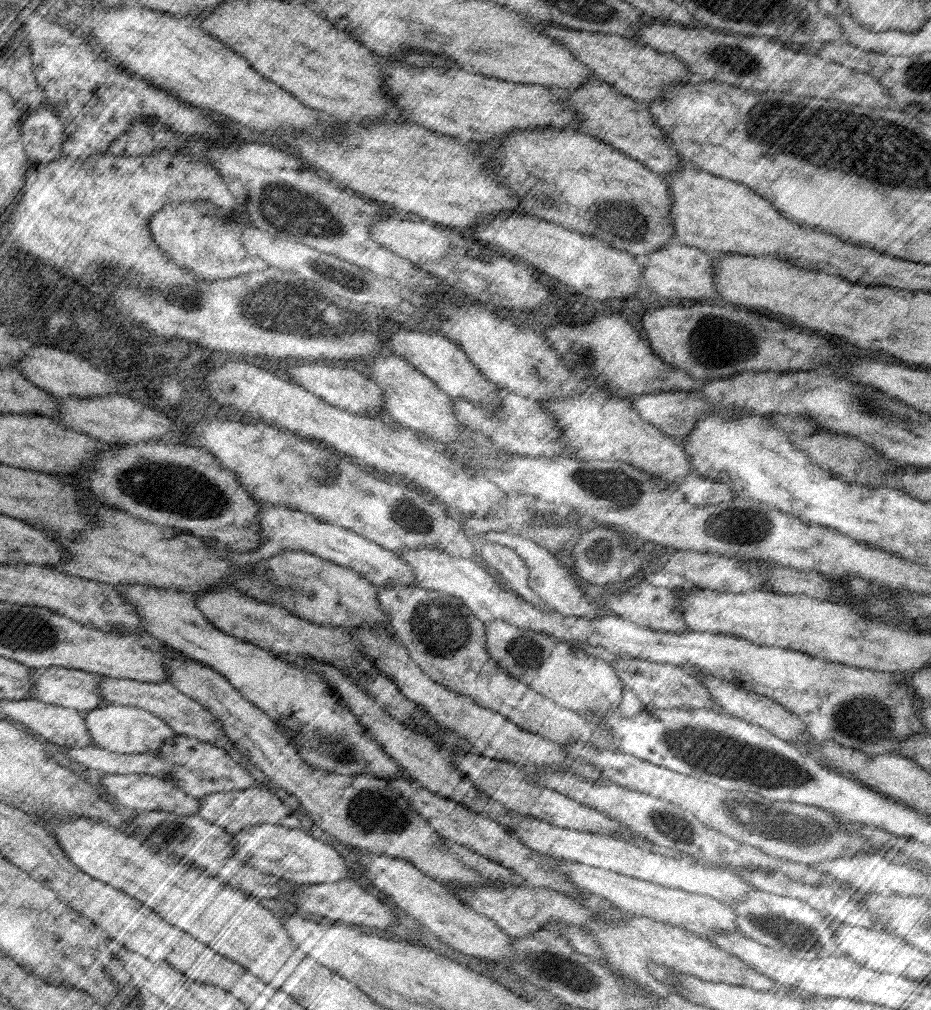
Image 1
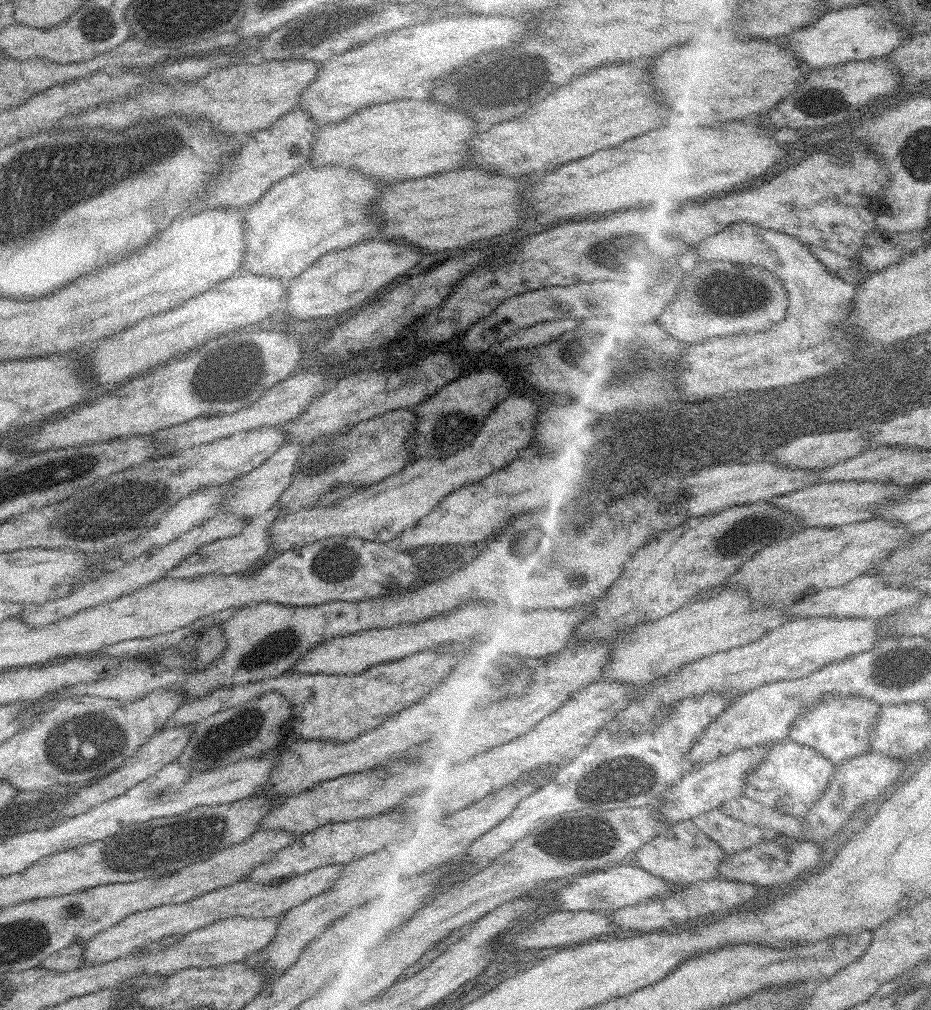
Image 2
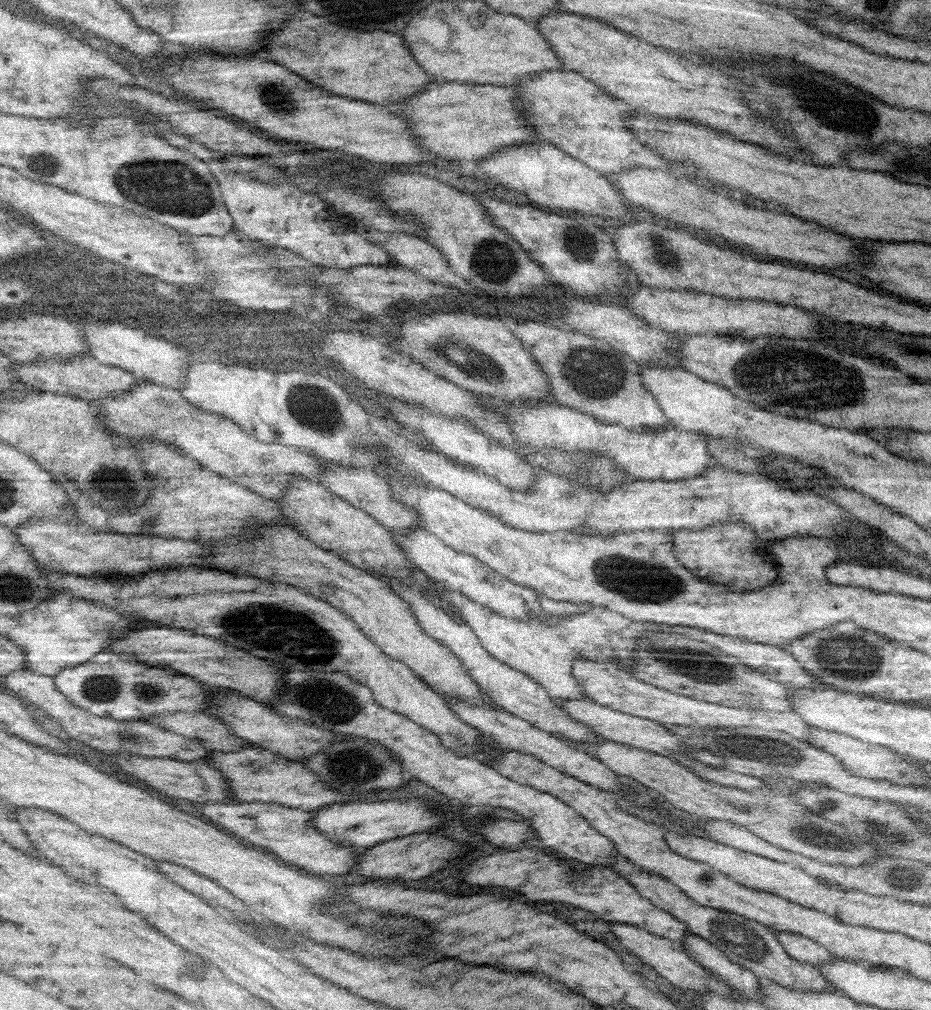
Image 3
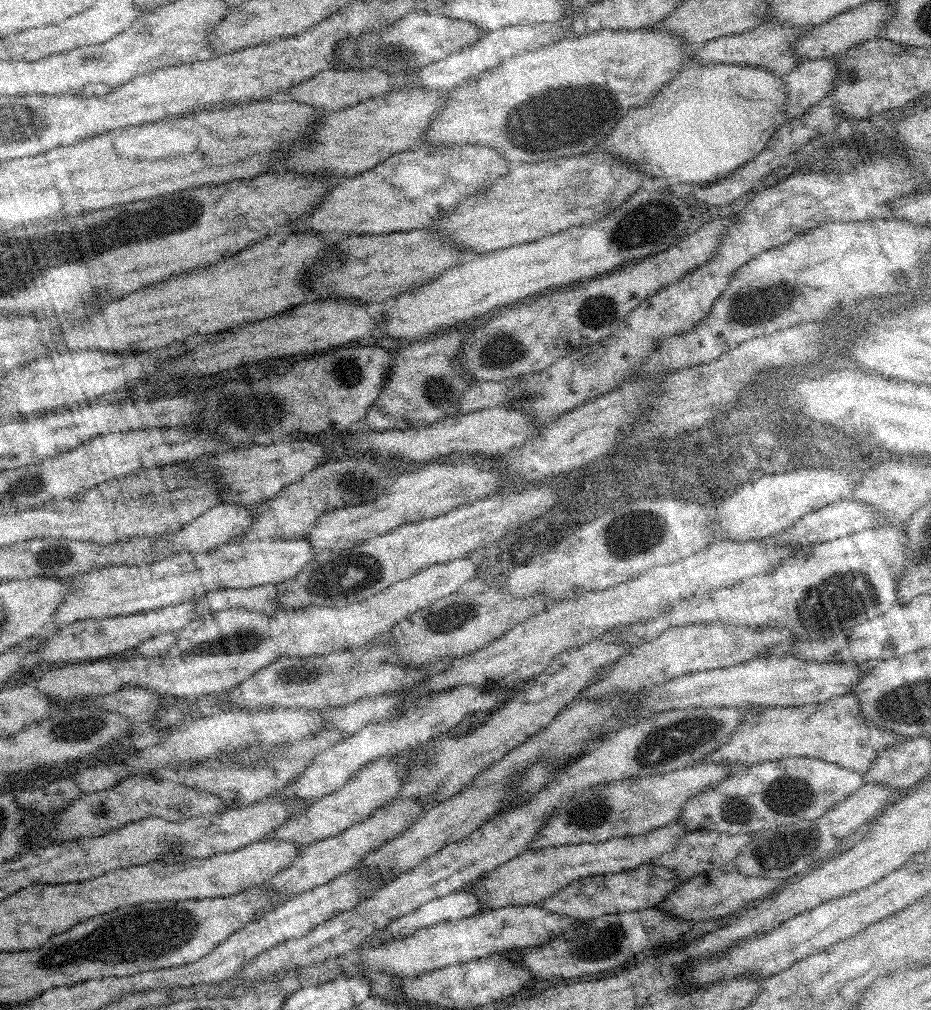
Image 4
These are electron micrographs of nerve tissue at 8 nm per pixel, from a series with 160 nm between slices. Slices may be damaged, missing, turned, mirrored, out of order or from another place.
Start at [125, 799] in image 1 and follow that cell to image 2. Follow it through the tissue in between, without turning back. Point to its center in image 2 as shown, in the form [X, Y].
[784, 859]

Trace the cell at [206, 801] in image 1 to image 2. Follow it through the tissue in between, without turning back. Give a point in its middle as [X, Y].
[683, 852]

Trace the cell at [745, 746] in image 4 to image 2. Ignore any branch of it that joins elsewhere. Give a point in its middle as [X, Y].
[834, 727]

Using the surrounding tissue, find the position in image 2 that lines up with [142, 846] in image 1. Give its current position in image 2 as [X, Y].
[810, 923]

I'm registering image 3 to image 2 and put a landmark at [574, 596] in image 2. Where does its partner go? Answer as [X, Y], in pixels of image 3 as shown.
[326, 478]

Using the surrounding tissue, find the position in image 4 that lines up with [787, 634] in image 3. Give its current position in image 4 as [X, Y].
[172, 719]

